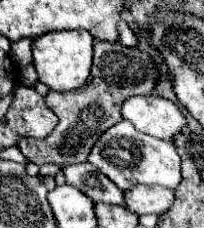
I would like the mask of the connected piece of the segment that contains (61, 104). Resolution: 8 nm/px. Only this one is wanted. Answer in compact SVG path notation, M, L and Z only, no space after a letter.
M94 42L94 64L90 72L90 80L72 92L54 92L50 90L46 94L46 104L58 114L60 122L52 130L52 136L46 136L42 140L26 138L18 140L20 152L28 158L28 162L34 162L42 166L44 162L54 162L60 166L66 164L78 164L86 162L92 146L96 140L114 124L122 120L120 106L122 100L136 96L136 94L150 94L158 78L158 70L152 58L142 54L136 48L126 48L118 42Z

